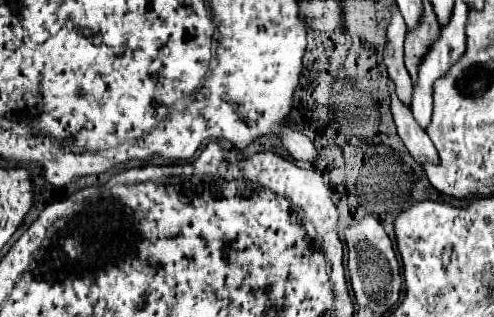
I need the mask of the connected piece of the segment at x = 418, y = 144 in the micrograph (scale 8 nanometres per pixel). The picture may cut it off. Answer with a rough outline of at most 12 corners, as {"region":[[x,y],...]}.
{"region":[[389,81],[391,113],[411,157],[439,163],[429,135],[415,123]]}

